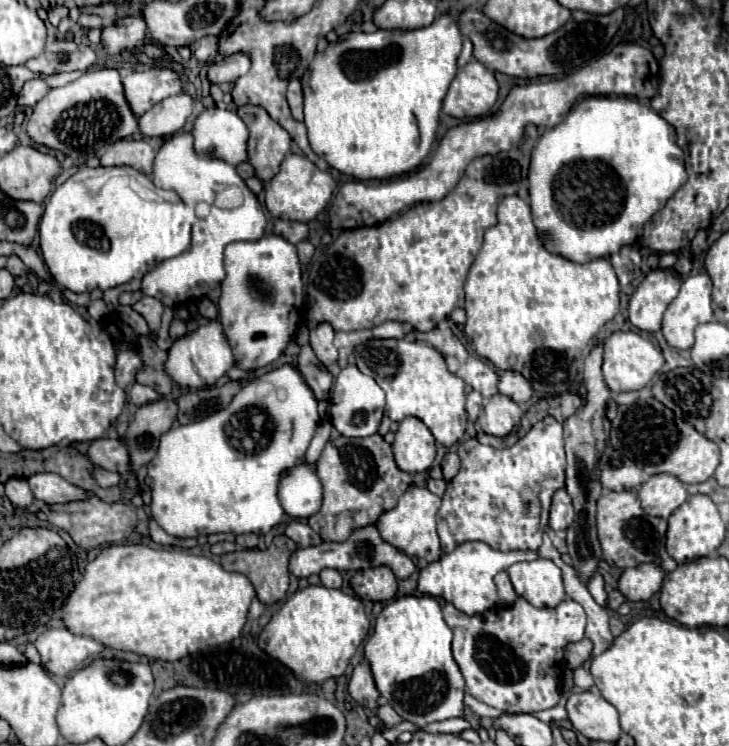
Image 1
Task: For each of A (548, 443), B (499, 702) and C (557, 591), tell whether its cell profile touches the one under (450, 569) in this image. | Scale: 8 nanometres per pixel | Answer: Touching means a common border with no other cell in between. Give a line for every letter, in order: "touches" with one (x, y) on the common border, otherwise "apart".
A: touches (490, 546)
B: touches (467, 613)
C: touches (520, 561)

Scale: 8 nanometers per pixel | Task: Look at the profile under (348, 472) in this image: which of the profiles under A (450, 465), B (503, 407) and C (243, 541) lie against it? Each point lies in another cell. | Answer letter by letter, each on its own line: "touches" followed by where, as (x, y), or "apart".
A: apart
B: apart
C: apart

